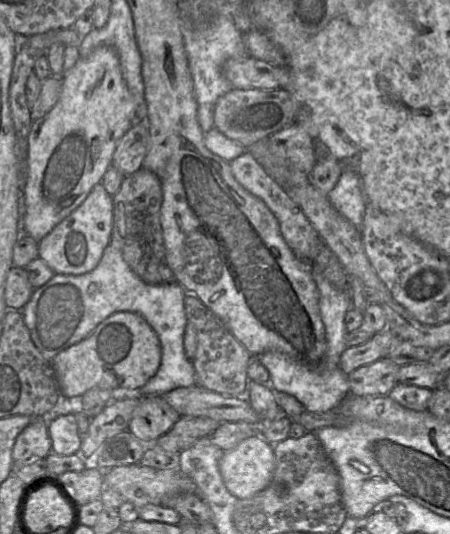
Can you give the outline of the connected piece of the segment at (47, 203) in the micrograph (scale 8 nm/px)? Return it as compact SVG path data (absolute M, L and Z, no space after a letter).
M101 45L93 49L86 57L79 57L72 68L65 71L61 76L61 93L56 104L43 116L32 119L31 130L28 137L28 161L23 197L26 206L22 218L22 234L27 234L40 242L56 225L69 216L87 197L93 187L101 182L104 174L112 165L112 158L118 141L136 122L136 105L122 75L120 60L117 52L110 46Z

